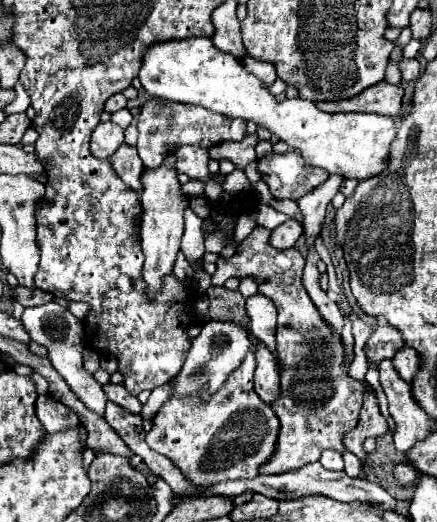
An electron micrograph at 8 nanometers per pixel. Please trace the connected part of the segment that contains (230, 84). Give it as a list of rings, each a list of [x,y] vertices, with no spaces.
[[[185,38],[151,44],[151,48],[143,54],[139,80],[151,96],[197,104],[233,118],[255,120],[259,126],[269,128],[279,140],[299,150],[309,166],[323,168],[327,174],[339,174],[343,178],[367,180],[381,174],[387,168],[389,148],[397,134],[395,120],[387,116],[327,114],[315,104],[299,98],[277,102],[275,96],[263,88],[259,78],[247,74],[235,56],[217,52],[209,38]]]

